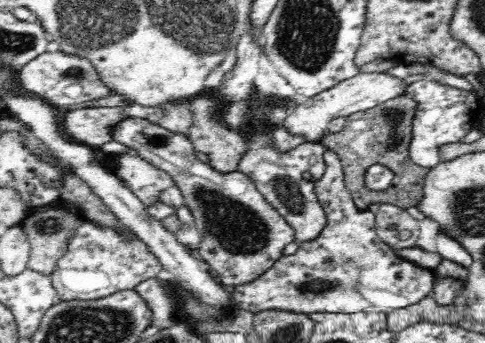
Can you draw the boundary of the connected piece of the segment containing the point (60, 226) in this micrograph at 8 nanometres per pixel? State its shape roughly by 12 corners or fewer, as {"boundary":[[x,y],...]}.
{"boundary":[[65,207],[28,213],[28,268],[51,276],[83,222]]}

